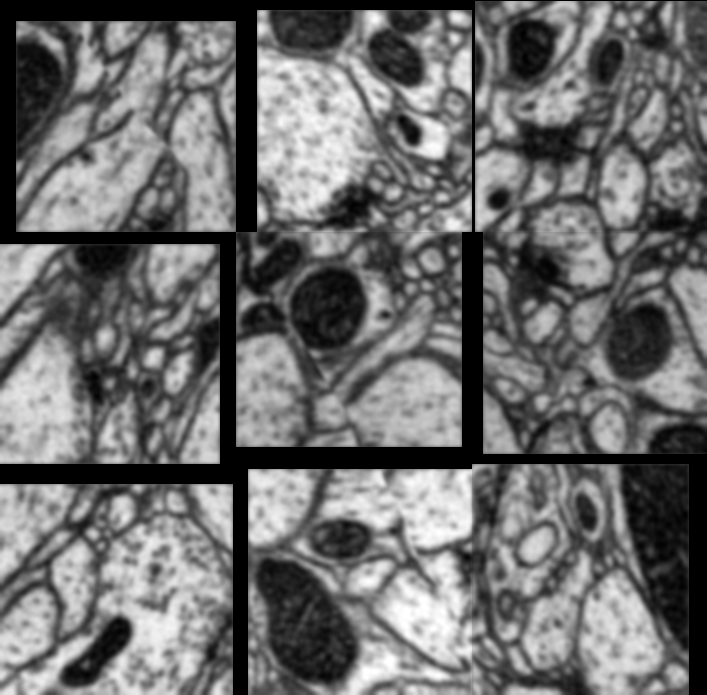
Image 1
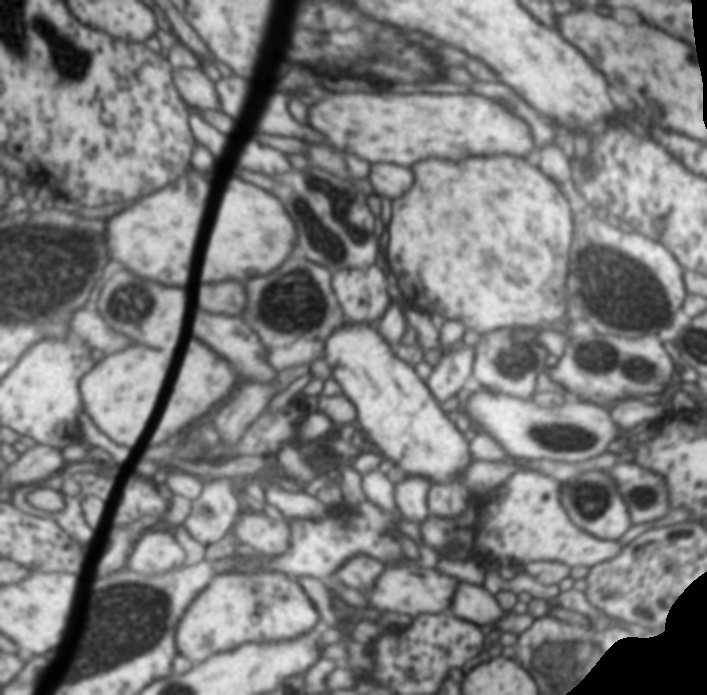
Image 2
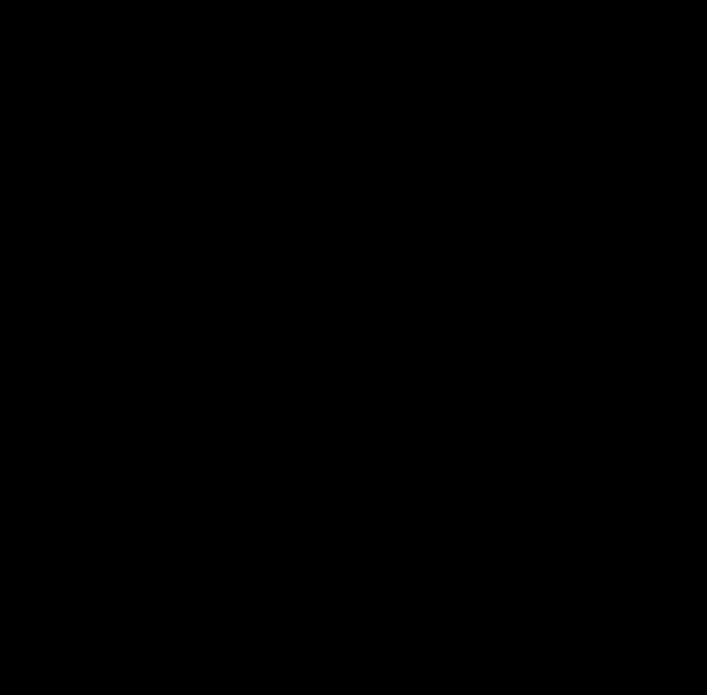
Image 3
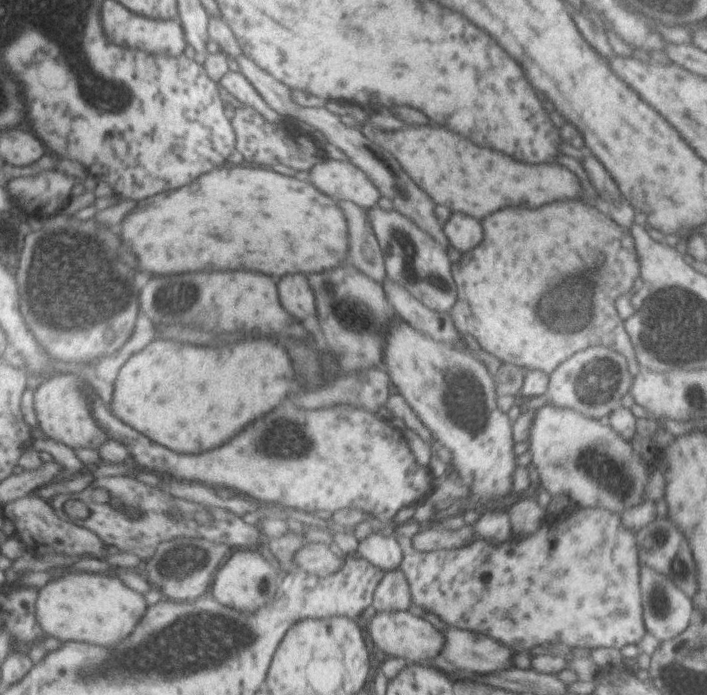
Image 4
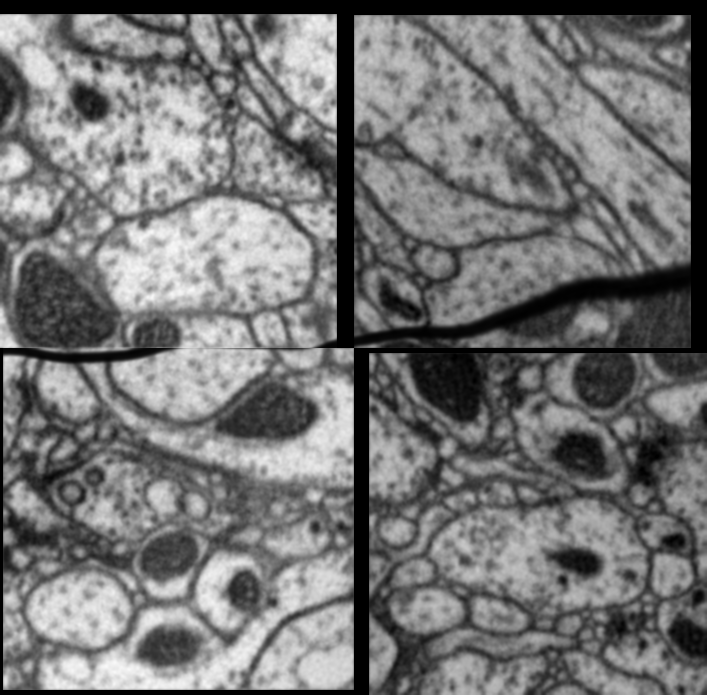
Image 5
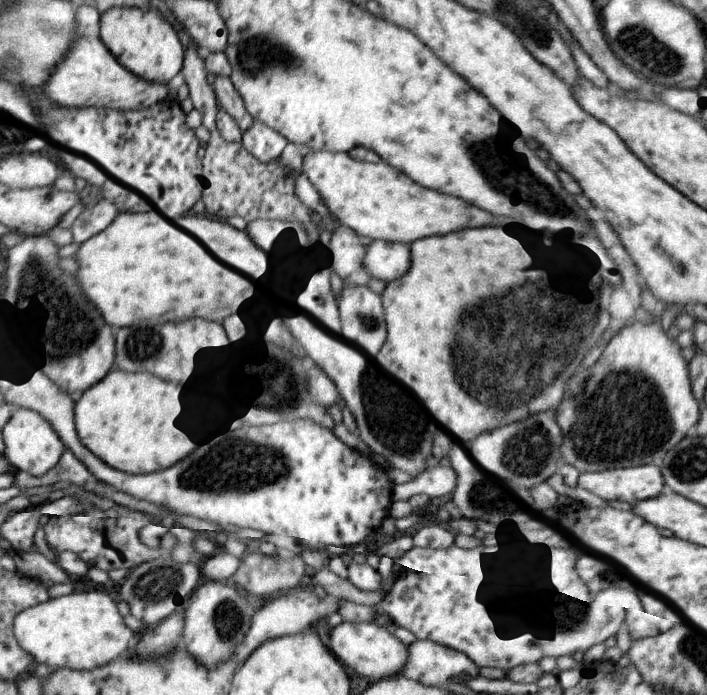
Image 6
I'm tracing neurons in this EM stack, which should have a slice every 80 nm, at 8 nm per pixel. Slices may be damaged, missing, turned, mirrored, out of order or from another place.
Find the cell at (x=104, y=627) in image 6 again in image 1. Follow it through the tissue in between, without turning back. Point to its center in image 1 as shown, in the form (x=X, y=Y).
(x=619, y=642)

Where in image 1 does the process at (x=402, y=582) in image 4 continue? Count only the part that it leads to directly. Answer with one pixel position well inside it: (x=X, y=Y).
(x=624, y=235)

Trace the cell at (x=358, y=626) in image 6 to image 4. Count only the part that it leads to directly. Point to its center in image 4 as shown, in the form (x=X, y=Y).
(x=402, y=634)

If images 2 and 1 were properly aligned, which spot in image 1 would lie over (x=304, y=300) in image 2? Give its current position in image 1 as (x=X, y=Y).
(x=323, y=301)

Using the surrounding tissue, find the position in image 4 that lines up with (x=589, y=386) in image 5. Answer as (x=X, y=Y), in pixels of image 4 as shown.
(x=585, y=383)

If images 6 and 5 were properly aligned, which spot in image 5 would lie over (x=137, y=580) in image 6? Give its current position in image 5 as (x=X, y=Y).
(x=150, y=552)

